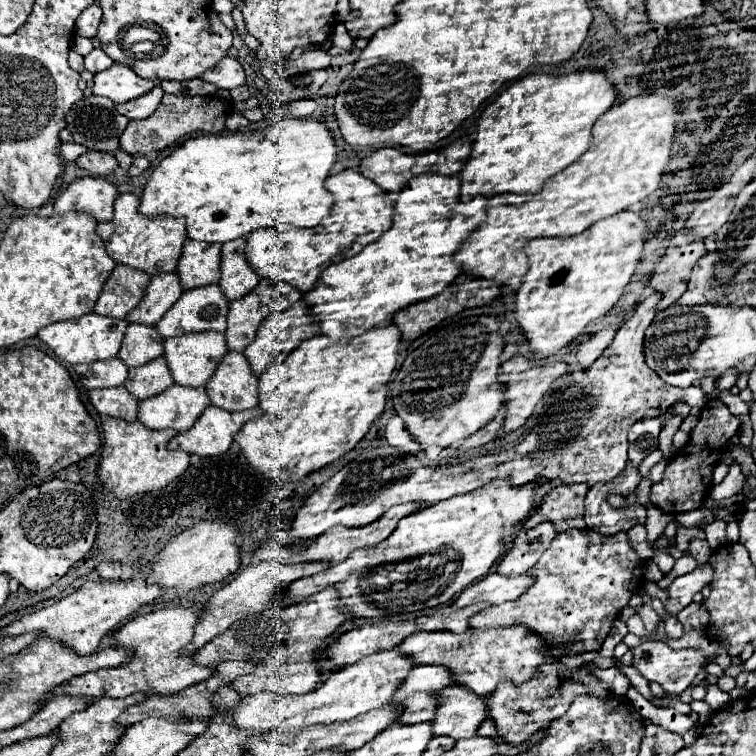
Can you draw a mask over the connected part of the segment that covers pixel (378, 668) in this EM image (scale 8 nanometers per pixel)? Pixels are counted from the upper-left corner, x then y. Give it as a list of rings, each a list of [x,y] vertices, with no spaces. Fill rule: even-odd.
[[[396,650],[378,652],[374,656],[366,656],[356,664],[344,666],[338,672],[332,672],[330,678],[318,684],[312,692],[302,696],[278,696],[270,692],[258,692],[252,696],[240,698],[240,704],[232,710],[232,718],[236,728],[240,730],[274,730],[274,728],[304,728],[312,724],[332,724],[346,722],[364,712],[382,708],[390,704],[394,692],[406,678],[406,674],[414,668],[412,660],[400,656]]]

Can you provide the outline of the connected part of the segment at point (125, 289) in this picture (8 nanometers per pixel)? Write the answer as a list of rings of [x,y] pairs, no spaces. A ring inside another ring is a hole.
[[[118,264],[110,278],[106,280],[94,312],[110,318],[124,318],[132,308],[136,308],[144,296],[150,276],[138,272],[130,266]]]

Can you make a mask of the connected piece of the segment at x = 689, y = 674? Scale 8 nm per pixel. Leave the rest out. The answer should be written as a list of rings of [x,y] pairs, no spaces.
[[[648,642],[632,648],[632,666],[650,682],[658,682],[668,694],[682,694],[696,672],[706,668],[698,650],[672,650],[662,642]]]

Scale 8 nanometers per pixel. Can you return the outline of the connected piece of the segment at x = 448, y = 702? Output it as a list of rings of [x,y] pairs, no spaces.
[[[452,686],[438,694],[438,714],[432,720],[434,736],[470,738],[476,734],[480,722],[488,716],[484,698],[466,690],[464,686]]]

